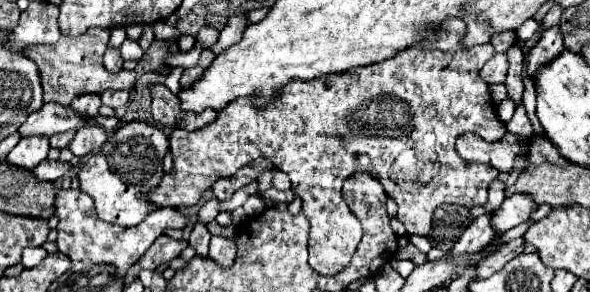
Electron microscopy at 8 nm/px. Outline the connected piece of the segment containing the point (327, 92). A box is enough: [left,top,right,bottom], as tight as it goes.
[151,17,507,275]

